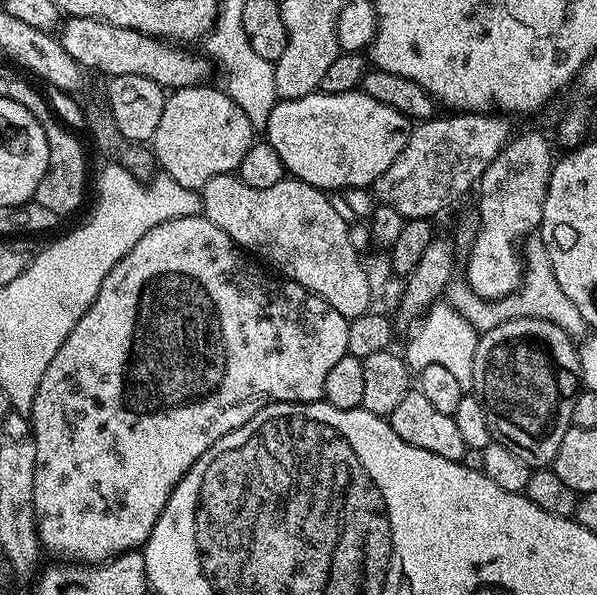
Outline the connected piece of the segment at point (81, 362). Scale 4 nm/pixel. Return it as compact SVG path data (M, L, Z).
M195 214L178 220L166 220L166 224L158 224L158 228L150 228L150 232L146 232L146 236L142 236L142 240L138 240L138 244L134 244L134 248L130 248L127 256L118 260L118 264L114 264L114 268L110 268L106 280L102 280L102 288L98 288L98 296L82 316L82 320L78 320L78 324L74 324L70 336L66 336L66 340L62 344L62 348L58 348L58 352L54 352L54 360L50 360L50 364L46 367L46 376L42 376L42 380L38 380L38 392L34 392L30 415L30 425L36 445L33 508L36 513L36 534L40 537L41 547L45 551L53 550L54 553L64 557L61 559L71 560L76 564L99 564L107 562L109 558L117 558L119 554L125 554L128 550L140 550L151 536L154 524L166 508L172 495L172 489L183 480L184 473L200 459L202 452L206 452L215 442L222 440L222 436L234 432L234 428L242 428L242 424L246 424L250 420L250 416L254 416L259 410L269 406L271 402L319 402L323 399L326 375L329 374L330 368L334 368L334 364L338 364L338 360L342 360L342 356L348 353L346 332L349 319L341 316L334 308L330 308L330 304L326 304L326 300L322 300L317 294L310 293L296 282L289 282L283 276L269 272L263 265L260 267L255 264L260 265L241 250L234 240L230 240L230 236L226 232L222 232L222 228L218 228L210 219Z

